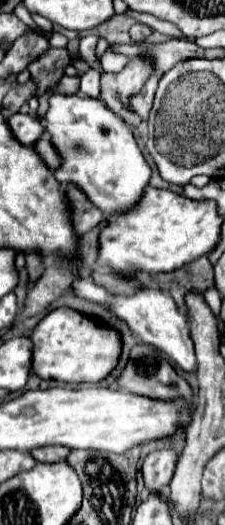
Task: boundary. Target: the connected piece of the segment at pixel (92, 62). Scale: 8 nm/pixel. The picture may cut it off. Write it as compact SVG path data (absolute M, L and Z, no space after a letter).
M95 35L82 37L79 42L79 52L83 55L83 58L86 60L90 68L97 70L99 73L103 73L103 69L95 55L97 43L98 37Z

